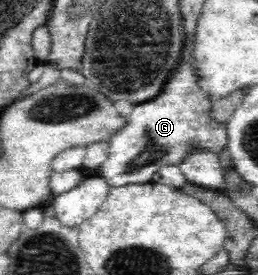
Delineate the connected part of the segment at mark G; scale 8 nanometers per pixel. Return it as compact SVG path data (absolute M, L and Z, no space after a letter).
M182 58L178 68L174 70L172 77L163 88L163 93L147 103L135 106L133 113L129 116L129 125L108 142L107 159L97 168L94 177L101 178L110 188L145 183L151 181L154 173L163 165L180 165L182 157L195 146L205 146L217 153L225 148L226 127L211 121L209 111L211 111L212 104L194 83L195 78L188 65L188 58Z

